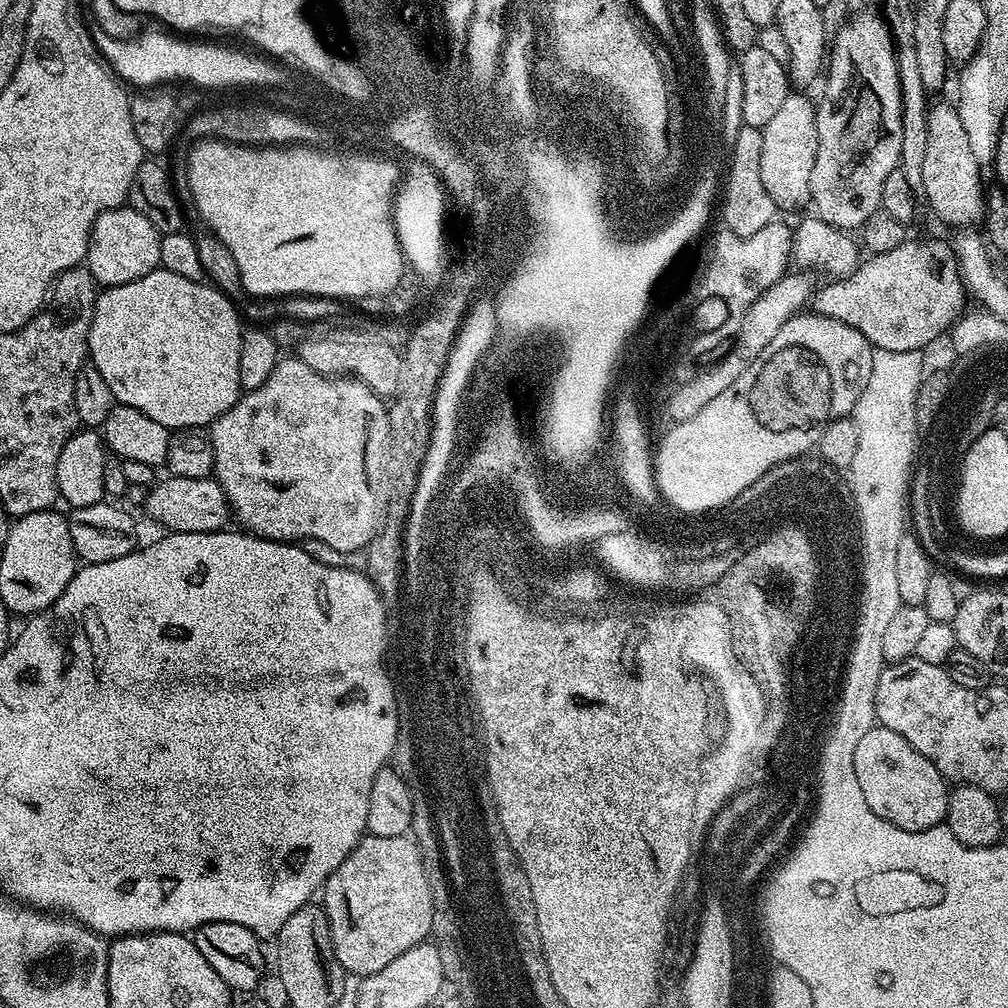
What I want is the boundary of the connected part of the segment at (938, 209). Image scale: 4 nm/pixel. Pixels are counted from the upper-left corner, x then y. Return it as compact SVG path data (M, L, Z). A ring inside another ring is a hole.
M933 103L928 110L928 125L926 126L926 155L923 157L922 185L923 199L928 199L932 212L944 224L953 224L953 229L968 230L979 225L984 219L986 207L986 188L980 185L981 161L974 158L974 150L970 150L970 142L960 125L960 119L951 103Z

